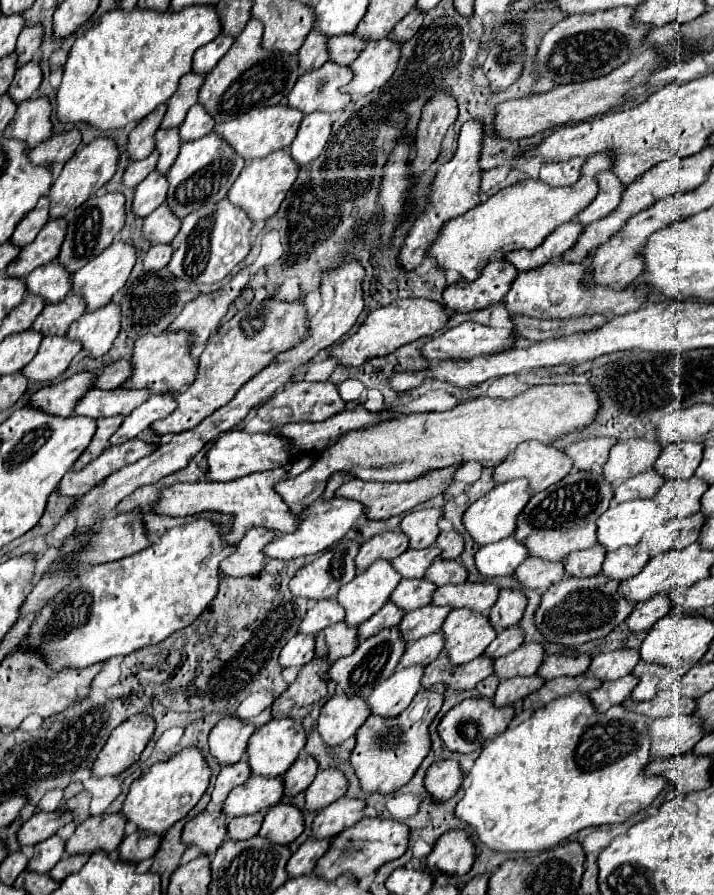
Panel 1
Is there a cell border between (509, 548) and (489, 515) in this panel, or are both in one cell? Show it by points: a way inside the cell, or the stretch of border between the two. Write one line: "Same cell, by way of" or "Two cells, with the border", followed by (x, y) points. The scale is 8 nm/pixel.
Two cells, with the border (479, 547), (484, 547), (499, 542), (504, 538), (508, 538), (508, 536), (514, 535)

